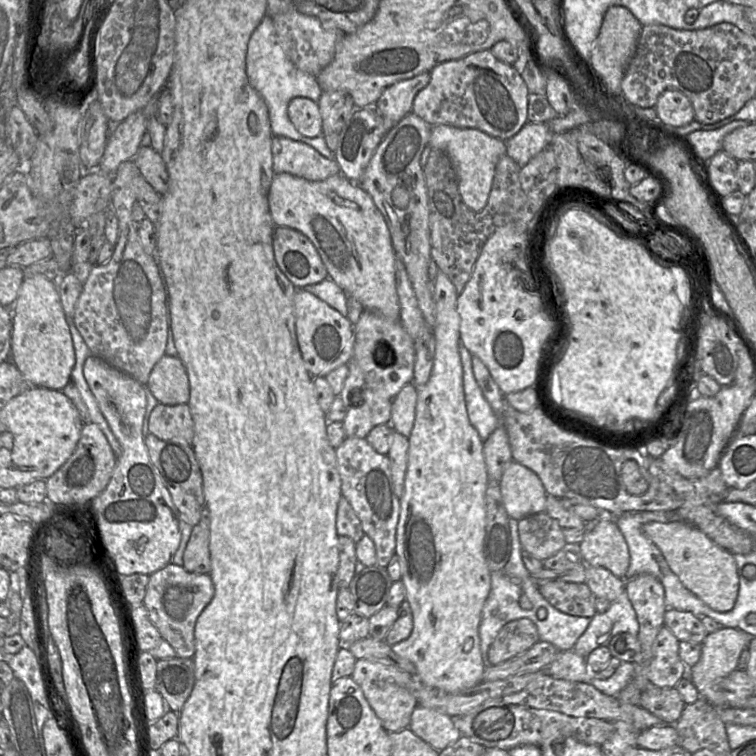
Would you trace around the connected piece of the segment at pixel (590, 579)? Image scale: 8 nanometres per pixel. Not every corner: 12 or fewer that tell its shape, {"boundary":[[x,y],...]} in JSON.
{"boundary":[[587,565],[585,583],[612,603],[626,591],[625,580]]}

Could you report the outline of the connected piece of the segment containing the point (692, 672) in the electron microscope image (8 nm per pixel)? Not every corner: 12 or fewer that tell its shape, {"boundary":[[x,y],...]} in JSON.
{"boundary":[[722,627],[687,669],[700,697],[726,706],[719,682],[738,668],[753,636]]}

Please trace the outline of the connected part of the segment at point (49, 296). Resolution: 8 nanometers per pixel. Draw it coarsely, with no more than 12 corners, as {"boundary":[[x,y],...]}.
{"boundary":[[24,279],[10,360],[63,392],[76,357],[57,282]]}

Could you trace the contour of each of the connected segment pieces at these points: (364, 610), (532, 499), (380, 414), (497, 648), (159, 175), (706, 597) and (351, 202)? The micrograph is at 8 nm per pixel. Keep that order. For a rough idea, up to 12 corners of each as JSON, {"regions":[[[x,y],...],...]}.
{"regions":[[[366,566],[348,587],[354,612],[367,619],[386,605],[386,568]],[[512,460],[499,481],[509,517],[545,512],[539,476]],[[368,386],[358,390],[342,421],[346,437],[366,438],[389,424],[392,400]],[[528,618],[505,624],[488,651],[498,665],[540,641]],[[140,146],[133,160],[139,173],[161,196],[169,174],[162,155]],[[685,521],[642,532],[711,609],[738,597],[733,554]],[[274,174],[276,226],[315,246],[364,310],[399,320],[396,253],[343,174]]]}

